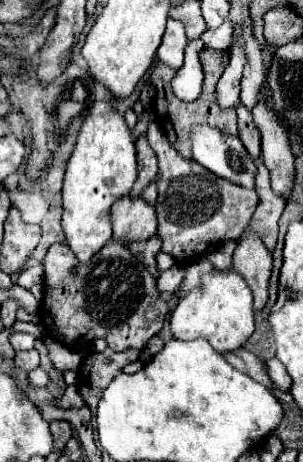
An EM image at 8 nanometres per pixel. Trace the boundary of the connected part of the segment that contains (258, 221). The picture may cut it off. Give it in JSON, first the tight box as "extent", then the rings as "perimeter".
{"extent":[248,161,286,251],"perimeter":[[[264,161],[258,163],[258,171],[256,171],[256,193],[258,193],[258,209],[256,215],[252,217],[248,229],[254,229],[260,233],[262,241],[266,243],[266,247],[272,251],[276,245],[276,237],[278,237],[278,219],[286,207],[286,197],[278,195],[272,191],[270,187],[270,177],[268,177],[268,169],[264,165]]]}

